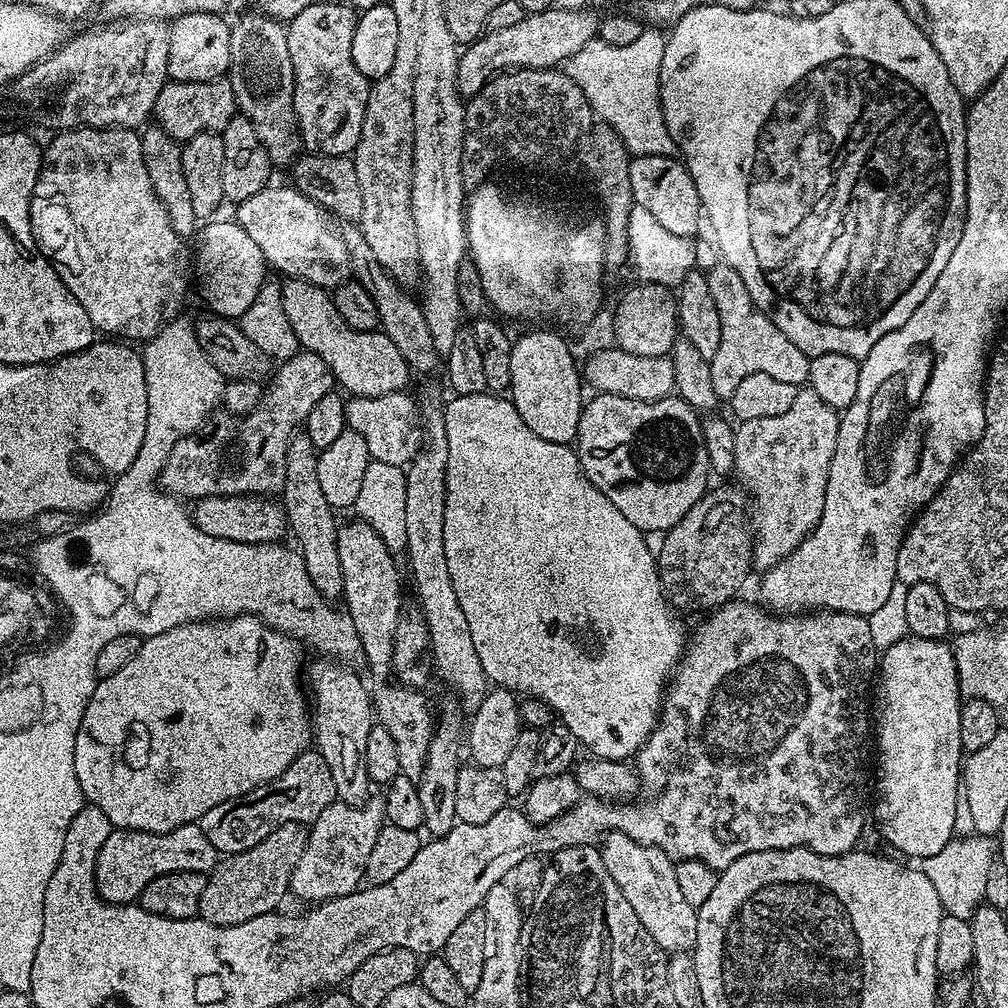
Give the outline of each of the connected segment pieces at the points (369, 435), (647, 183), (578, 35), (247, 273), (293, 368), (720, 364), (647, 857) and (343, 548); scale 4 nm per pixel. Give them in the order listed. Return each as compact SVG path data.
M407 391L382 394L372 399L352 398L346 403L348 427L353 428L362 438L366 438L366 450L372 460L407 466L420 452L422 447L422 421L417 401L407 396Z
M637 156L628 162L630 170L630 190L633 205L642 206L659 221L663 228L673 234L695 237L702 224L702 209L698 186L690 178L687 168L676 156Z
M551 7L544 12L530 12L525 14L522 22L517 22L514 26L505 26L502 30L485 31L477 40L472 41L461 51L460 61L458 62L458 78L456 79L456 88L461 97L470 98L482 90L482 86L487 84L493 76L515 70L518 68L551 68L563 65L572 54L581 50L582 46L591 40L597 39L601 13L592 12L591 7L586 8L558 8Z
M214 218L205 221L198 229L194 238L194 276L198 278L198 288L207 308L213 315L238 320L260 296L261 286L266 282L268 263L262 250L255 244L254 238L235 220Z
M300 350L275 369L271 380L272 385L261 395L254 411L240 419L211 417L203 428L183 436L170 450L166 466L162 466L159 487L178 498L263 496L272 494L275 488L276 491L283 489L286 446L303 425L314 402L322 394L333 391L334 379L318 354Z
M717 262L712 269L707 269L706 275L710 282L710 295L718 306L718 318L722 318L722 343L710 362L710 379L714 382L717 397L731 398L748 375L763 372L782 382L807 385L809 356L798 350L798 346L794 346L794 342L774 326L771 318L760 311L750 298L750 290L746 290L746 282L738 278L738 270Z
M621 832L607 833L599 850L606 870L610 870L610 876L614 882L618 882L622 894L626 894L626 902L630 902L634 914L638 914L638 922L646 926L650 938L658 942L660 949L665 954L671 954L695 948L698 934L697 909L692 908L681 893L672 857L660 848L634 842L634 838Z
M364 520L341 523L336 541L344 583L343 607L354 622L363 659L368 659L373 678L384 680L393 675L394 634L398 630L398 618L402 611L400 572L396 569L396 560L387 542Z

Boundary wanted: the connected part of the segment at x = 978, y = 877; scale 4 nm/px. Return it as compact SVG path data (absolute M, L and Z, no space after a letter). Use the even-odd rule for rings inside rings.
M973 834L957 837L938 852L921 861L920 869L933 883L940 904L945 913L952 917L969 921L973 913L983 903L986 878L996 860L996 848L987 836Z

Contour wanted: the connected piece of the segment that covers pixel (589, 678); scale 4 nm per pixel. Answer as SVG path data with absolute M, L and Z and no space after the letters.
M485 390L478 394L453 395L451 399L452 401L450 399L447 401L444 409L444 421L448 427L446 430L448 457L446 458L446 522L442 526L442 538L446 542L446 566L450 566L450 582L454 582L454 594L458 594L458 602L462 605L462 611L466 613L466 622L470 622L470 638L474 638L474 648L478 650L478 660L482 662L482 670L487 674L493 685L509 689L517 694L523 694L525 697L548 705L558 717L559 723L567 726L579 743L585 749L586 747L589 748L587 751L591 755L601 756L607 760L627 761L629 758L635 757L636 753L640 751L640 747L648 741L650 734L656 728L656 721L660 718L666 689L686 647L686 632L684 636L683 626L676 624L675 618L672 617L674 608L669 603L660 582L660 576L657 572L657 557L652 548L651 550L648 549L648 544L644 541L647 540L645 533L640 532L638 526L634 526L634 522L629 522L622 514L622 510L618 510L618 506L614 506L614 502L610 502L610 498L606 498L606 494L602 494L602 490L598 490L598 486L594 486L590 482L590 478L586 478L586 474L580 465L580 458L576 455L575 447L558 442L546 442L542 438L538 438L538 434L534 434L534 430L530 430L530 426L526 426L526 422L522 422L522 414L518 414L518 410L512 405L512 401L507 395L493 394Z

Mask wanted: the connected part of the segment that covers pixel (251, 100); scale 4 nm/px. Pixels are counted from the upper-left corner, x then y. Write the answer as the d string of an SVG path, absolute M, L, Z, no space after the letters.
M244 14L239 17L237 24L231 25L230 34L230 66L226 78L232 84L236 107L239 115L245 116L258 130L258 138L262 146L266 146L266 154L270 162L277 168L287 169L301 155L302 141L300 129L296 122L296 111L294 110L294 68L290 62L290 46L288 45L288 33L285 25L278 20L272 20L269 16L255 14L248 16Z

